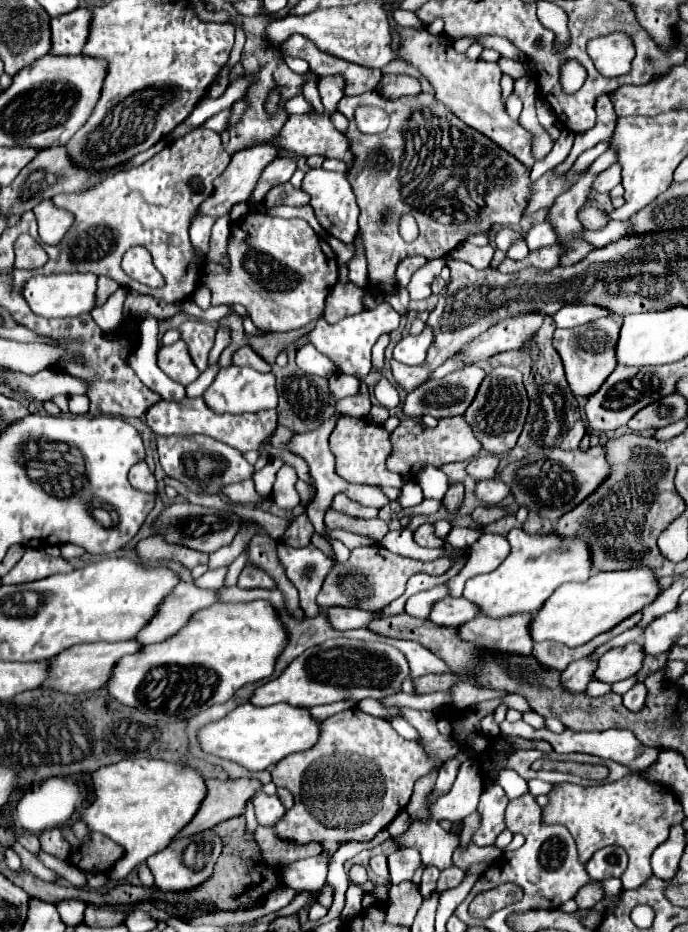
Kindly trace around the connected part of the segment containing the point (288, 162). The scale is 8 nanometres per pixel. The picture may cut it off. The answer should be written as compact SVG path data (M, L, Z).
M278 157L274 159L262 173L262 177L258 179L258 185L250 197L250 203L260 203L264 193L268 193L268 189L272 189L274 185L280 183L288 183L292 173L296 171L296 159L294 157Z

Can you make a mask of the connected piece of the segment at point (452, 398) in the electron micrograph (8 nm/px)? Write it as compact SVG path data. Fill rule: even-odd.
M470 365L466 369L448 373L442 379L430 379L430 381L422 383L420 387L416 387L412 393L408 393L408 397L404 401L404 413L412 415L412 417L422 417L428 413L436 419L450 417L450 415L464 415L464 409L468 409L468 405L472 403L472 397L476 395L476 389L480 387L484 377L486 377L484 369L480 369L478 365Z

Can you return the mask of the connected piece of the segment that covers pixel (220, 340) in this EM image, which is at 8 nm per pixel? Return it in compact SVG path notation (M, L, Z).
M218 327L218 333L216 333L216 343L214 343L212 351L210 351L210 363L216 363L216 361L218 361L220 353L222 353L222 351L230 345L230 341L232 341L232 337L230 337L228 327Z

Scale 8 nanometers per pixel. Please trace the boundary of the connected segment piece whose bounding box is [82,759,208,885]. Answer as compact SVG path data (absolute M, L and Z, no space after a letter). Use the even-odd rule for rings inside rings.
M158 759L120 761L92 773L94 799L82 813L90 831L100 831L124 849L120 869L114 869L110 885L124 881L126 875L150 855L166 849L172 839L192 821L206 797L206 783L198 769Z

